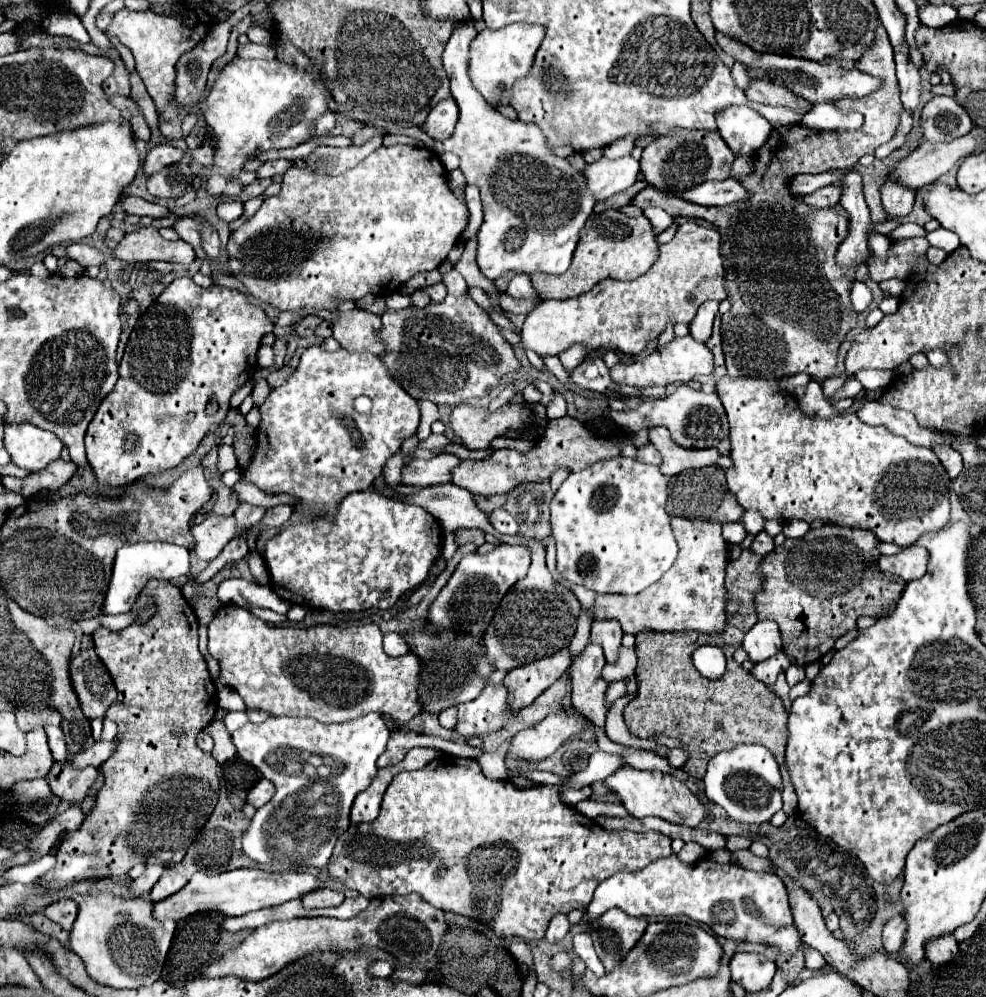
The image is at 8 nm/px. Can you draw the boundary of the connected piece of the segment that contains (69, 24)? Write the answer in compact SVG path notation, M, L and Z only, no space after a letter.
M53 13L49 19L43 21L43 29L51 35L67 35L67 37L73 37L75 41L81 41L81 43L89 41L87 31L83 31L79 17L73 13L63 13L63 15Z

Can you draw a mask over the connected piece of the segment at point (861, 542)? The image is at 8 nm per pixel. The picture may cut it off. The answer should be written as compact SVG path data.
M823 525L819 529L809 529L799 539L785 539L785 543L777 545L773 553L763 557L763 589L755 597L755 607L759 619L771 619L781 629L783 653L795 665L807 665L819 661L827 651L833 649L835 641L845 635L849 629L855 629L855 621L861 615L881 617L887 605L897 603L905 581L893 573L881 573L877 567L877 559L881 557L879 539L869 529L859 527L839 527L839 525Z

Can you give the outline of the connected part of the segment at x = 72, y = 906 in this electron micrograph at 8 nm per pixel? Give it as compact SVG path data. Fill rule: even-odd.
M65 899L65 901L59 901L59 903L53 903L51 907L47 907L45 915L59 923L65 931L69 931L77 919L77 903L71 901L71 899Z

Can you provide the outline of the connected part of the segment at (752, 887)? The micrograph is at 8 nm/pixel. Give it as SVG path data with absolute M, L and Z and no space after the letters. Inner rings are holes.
M669 855L639 871L611 875L595 889L587 915L597 919L611 907L619 907L633 917L687 915L697 923L709 925L715 935L749 943L769 943L781 953L793 953L801 943L787 903L787 889L775 873L749 871L733 861L717 863L711 855L705 855L697 863L683 863L677 855Z

